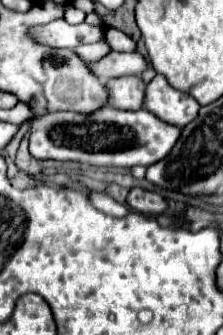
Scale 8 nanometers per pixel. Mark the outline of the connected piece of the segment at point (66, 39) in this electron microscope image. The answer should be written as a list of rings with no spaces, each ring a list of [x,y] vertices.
[[[57,19],[57,21],[51,21],[49,25],[35,27],[31,31],[31,35],[35,35],[35,39],[39,39],[39,43],[49,45],[49,47],[75,49],[77,45],[99,41],[103,35],[103,29],[87,25],[87,23],[69,25],[65,19]]]

